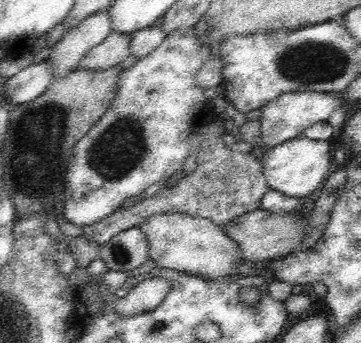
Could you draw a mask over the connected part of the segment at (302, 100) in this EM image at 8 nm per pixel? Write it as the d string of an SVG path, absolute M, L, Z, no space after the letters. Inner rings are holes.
M286 92L274 100L268 101L262 108L260 115L261 137L264 150L270 150L273 146L284 141L302 135L302 132L313 124L327 120L331 112L338 106L337 94L324 92Z

